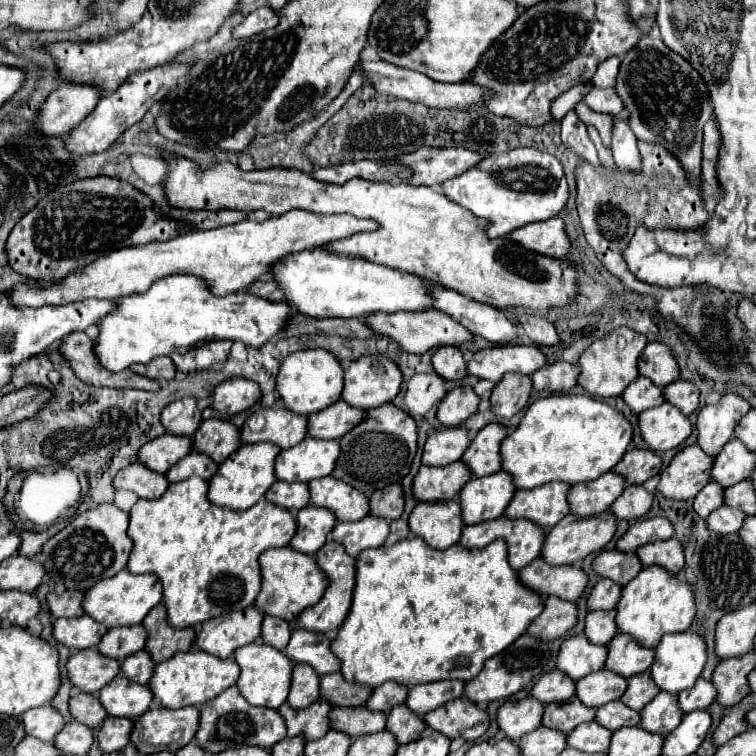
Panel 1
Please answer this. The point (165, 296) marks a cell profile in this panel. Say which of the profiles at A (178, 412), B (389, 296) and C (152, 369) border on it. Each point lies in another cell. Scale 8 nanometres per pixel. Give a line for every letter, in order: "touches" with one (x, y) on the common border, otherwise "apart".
A: apart
B: touches (291, 306)
C: touches (149, 361)

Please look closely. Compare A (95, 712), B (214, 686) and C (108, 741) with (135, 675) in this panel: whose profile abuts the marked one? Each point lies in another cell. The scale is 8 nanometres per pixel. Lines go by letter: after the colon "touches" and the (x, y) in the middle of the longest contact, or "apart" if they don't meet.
A: apart
B: touches (151, 675)
C: apart

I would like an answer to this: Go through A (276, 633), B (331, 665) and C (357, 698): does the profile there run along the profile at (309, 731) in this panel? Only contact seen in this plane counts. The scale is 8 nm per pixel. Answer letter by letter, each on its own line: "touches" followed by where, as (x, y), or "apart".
A: apart
B: apart
C: touches (325, 702)

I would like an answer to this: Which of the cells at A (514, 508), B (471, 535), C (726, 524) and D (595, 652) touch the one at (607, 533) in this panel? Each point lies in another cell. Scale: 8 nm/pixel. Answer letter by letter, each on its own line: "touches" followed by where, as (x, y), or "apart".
A: touches (554, 525)
B: touches (542, 543)
C: apart
D: apart

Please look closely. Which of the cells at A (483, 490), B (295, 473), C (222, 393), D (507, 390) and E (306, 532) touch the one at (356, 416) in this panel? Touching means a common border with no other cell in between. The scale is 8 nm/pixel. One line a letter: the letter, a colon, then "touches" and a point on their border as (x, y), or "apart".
A: apart
B: touches (321, 438)
C: apart
D: apart
E: apart

